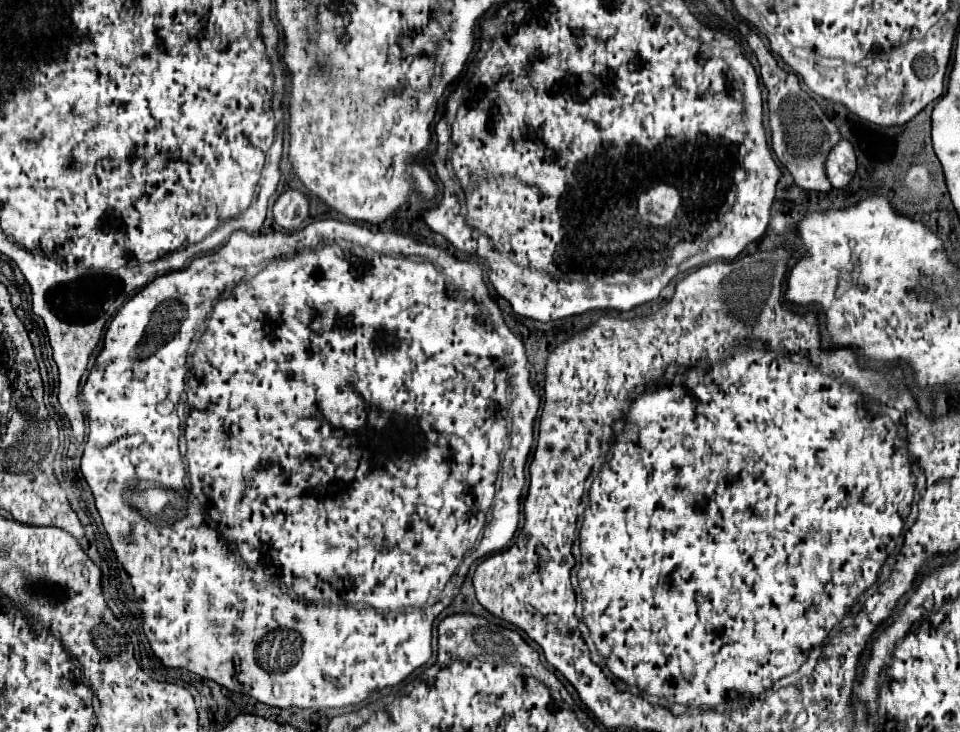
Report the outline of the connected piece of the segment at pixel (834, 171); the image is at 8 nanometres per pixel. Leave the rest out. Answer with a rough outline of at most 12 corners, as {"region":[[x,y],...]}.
{"region":[[842,139],[826,157],[826,177],[842,189],[856,173],[856,155]]}

